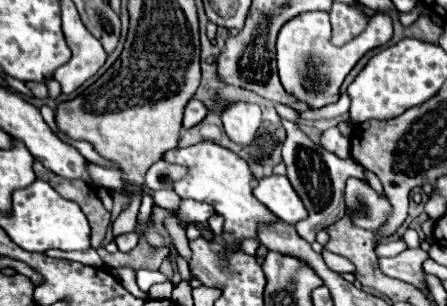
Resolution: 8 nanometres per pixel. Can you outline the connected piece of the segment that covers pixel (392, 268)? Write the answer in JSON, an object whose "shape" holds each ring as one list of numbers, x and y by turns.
{"shape":[[407,248,395,258,379,258,379,266,391,278,399,278,407,284,413,284,419,290,429,290,425,282,425,272,421,272,421,264,425,258,427,252,423,252,421,248,417,250]]}

